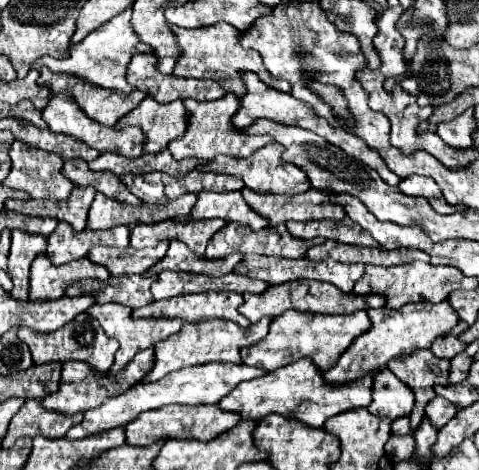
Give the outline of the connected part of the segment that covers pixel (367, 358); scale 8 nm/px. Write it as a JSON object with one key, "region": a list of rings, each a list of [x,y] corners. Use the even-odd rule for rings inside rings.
{"region":[[[448,299],[440,301],[440,305],[432,305],[430,301],[420,301],[412,305],[404,305],[400,309],[368,309],[368,317],[372,321],[372,327],[354,339],[354,343],[342,353],[338,363],[324,373],[324,379],[328,383],[348,383],[354,379],[360,379],[376,369],[382,369],[388,365],[392,357],[404,357],[410,355],[416,349],[430,349],[432,341],[444,333],[450,333],[452,327],[460,321],[456,317],[456,311],[448,305]]]}

